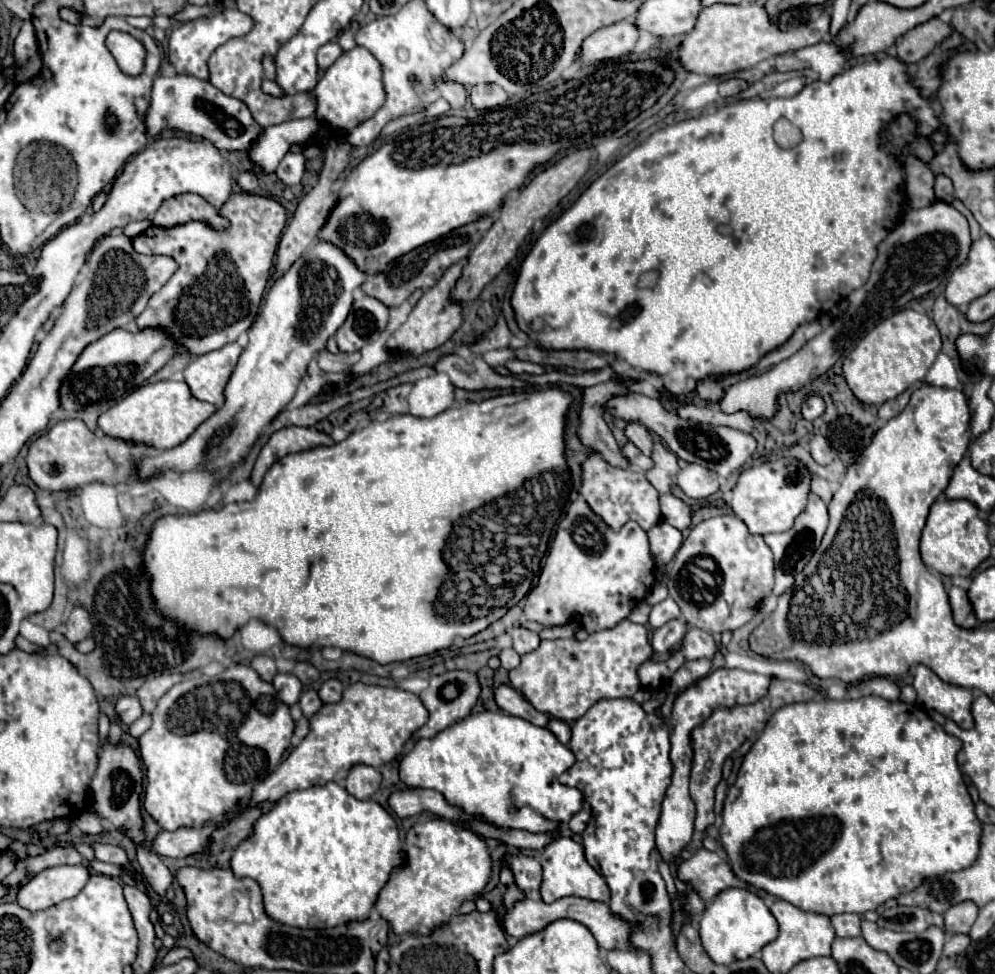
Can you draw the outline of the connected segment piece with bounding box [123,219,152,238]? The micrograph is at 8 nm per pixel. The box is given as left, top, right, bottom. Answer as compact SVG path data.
M142 220L133 222L130 225L126 225L124 228L124 234L130 238L134 238L137 235L144 233L152 225L150 220Z

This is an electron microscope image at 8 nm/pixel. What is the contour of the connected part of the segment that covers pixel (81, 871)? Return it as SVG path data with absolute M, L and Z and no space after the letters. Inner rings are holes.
M83 865L49 867L33 875L17 891L17 903L29 911L49 909L65 899L75 897L87 883L89 871Z

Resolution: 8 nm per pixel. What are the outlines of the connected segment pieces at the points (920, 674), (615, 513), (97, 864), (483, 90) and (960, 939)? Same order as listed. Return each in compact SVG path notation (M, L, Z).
M917 665L913 687L917 691L917 701L925 709L935 709L949 719L953 717L953 721L961 729L973 727L973 717L971 717L973 693L969 689L941 681L925 665Z
M598 453L590 454L581 465L581 495L589 503L589 507L603 517L603 521L615 531L625 525L629 519L637 521L645 531L661 521L659 511L659 493L645 479L645 473L635 469L621 469L605 463Z
M97 859L90 862L90 864L92 868L95 868L97 873L111 877L119 877L124 871L121 867L117 867L113 864L103 863Z
M495 83L473 85L469 89L469 93L471 93L471 103L475 109L489 111L489 109L503 107L507 103L507 93L501 87L497 87Z
M951 935L949 937L949 941L945 943L945 949L943 949L943 953L945 955L959 955L959 953L963 953L967 947L969 947L969 943L971 943L971 939L969 939L969 935Z

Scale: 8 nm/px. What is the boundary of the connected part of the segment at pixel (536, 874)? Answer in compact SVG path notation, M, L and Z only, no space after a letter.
M505 855L503 857L503 865L507 865L513 871L515 885L523 893L539 891L541 889L543 871L541 871L541 863L535 857L527 857L527 855Z

